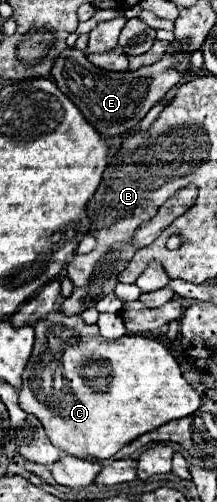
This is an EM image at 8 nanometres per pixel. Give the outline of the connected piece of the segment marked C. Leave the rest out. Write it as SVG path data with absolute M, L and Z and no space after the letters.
M43 318L35 324L35 348L23 372L23 386L19 390L21 408L33 412L41 420L53 446L75 458L107 460L141 434L199 410L201 396L183 378L177 360L159 340L137 334L127 334L119 340L73 336L73 320L65 320L65 326L67 328L63 328L61 318Z

